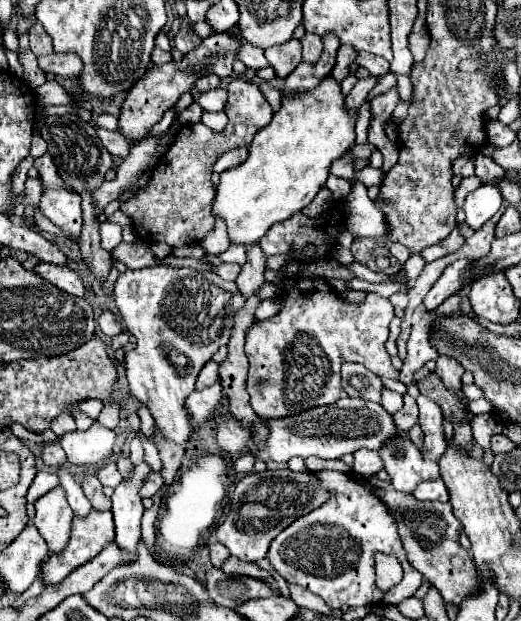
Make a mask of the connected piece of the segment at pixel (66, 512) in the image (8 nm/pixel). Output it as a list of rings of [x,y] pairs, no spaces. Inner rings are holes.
[[[58,485],[36,501],[34,525],[48,543],[50,553],[60,553],[70,539],[70,523],[74,513],[66,501],[64,489]]]

